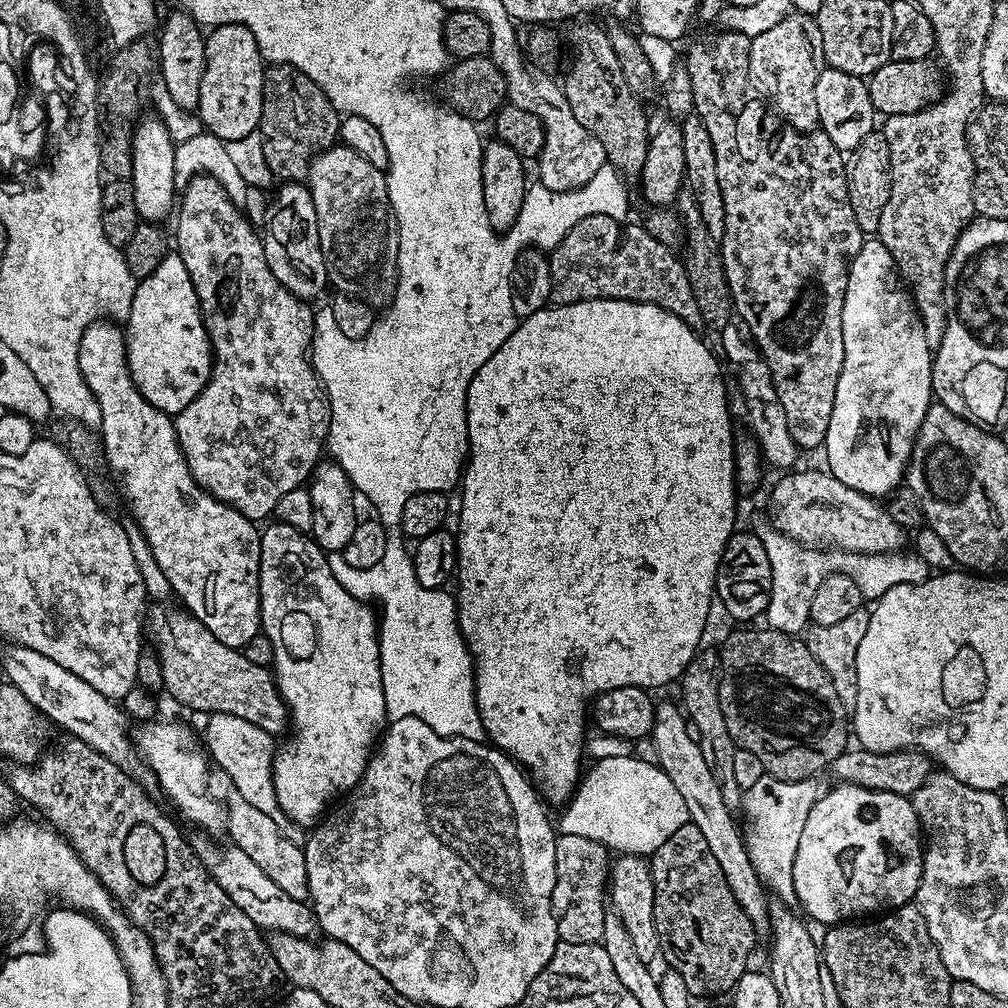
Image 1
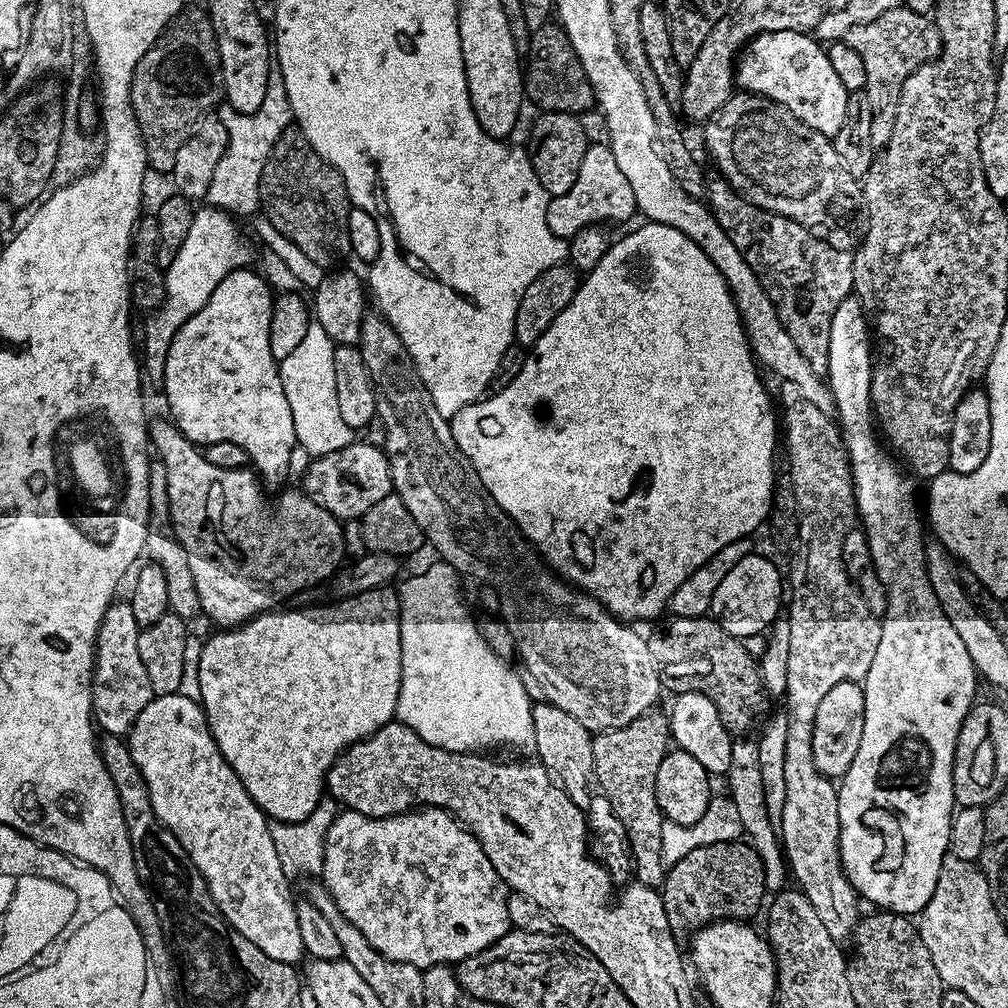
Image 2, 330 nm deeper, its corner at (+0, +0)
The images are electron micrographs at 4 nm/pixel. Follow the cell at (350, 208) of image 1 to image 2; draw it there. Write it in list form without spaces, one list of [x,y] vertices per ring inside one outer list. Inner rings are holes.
[[[379,314],[365,315],[361,322],[361,334],[358,343],[358,349],[366,364],[366,369],[369,370],[369,376],[372,379],[373,392],[376,395],[376,417],[384,427],[384,441],[382,447],[384,455],[388,458],[390,466],[390,474],[392,475],[392,486],[395,495],[402,498],[402,502],[406,506],[406,510],[410,510],[410,518],[414,518],[414,522],[418,522],[418,526],[424,531],[424,539],[429,545],[433,544],[436,547],[436,552],[441,556],[443,563],[449,569],[456,570],[460,568],[459,575],[473,576],[481,585],[488,585],[497,592],[500,596],[500,606],[498,611],[499,619],[503,620],[505,626],[510,630],[510,634],[516,643],[515,655],[520,656],[520,660],[524,663],[524,668],[530,675],[536,679],[538,687],[544,691],[543,699],[549,704],[558,706],[562,710],[566,710],[566,714],[570,714],[570,718],[578,718],[578,722],[582,722],[582,726],[586,726],[588,731],[597,734],[604,731],[612,731],[618,727],[624,727],[630,722],[634,722],[639,716],[646,715],[647,712],[653,711],[657,707],[656,699],[662,693],[662,685],[658,678],[658,670],[654,670],[654,662],[650,658],[650,646],[647,639],[642,635],[639,636],[632,628],[627,628],[623,619],[617,618],[598,603],[593,596],[589,596],[583,590],[574,590],[573,585],[565,582],[555,572],[549,570],[542,563],[542,557],[536,551],[533,545],[529,544],[524,539],[524,535],[520,532],[520,527],[511,520],[505,512],[498,506],[498,502],[494,502],[494,498],[486,490],[486,486],[482,486],[482,478],[478,478],[478,474],[474,470],[474,466],[462,454],[462,450],[458,450],[458,446],[452,437],[452,425],[442,415],[440,409],[434,406],[430,393],[424,389],[422,378],[417,374],[416,368],[412,365],[410,354],[406,350],[402,338],[388,324],[387,320]]]

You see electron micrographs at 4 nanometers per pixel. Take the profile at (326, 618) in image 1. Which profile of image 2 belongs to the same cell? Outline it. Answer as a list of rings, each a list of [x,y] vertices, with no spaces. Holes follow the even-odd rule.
[[[247,267],[226,274],[226,278],[218,282],[214,294],[210,294],[210,302],[206,302],[206,306],[202,306],[202,310],[198,310],[198,314],[186,321],[178,334],[174,334],[170,354],[166,354],[164,393],[171,419],[181,436],[197,446],[214,442],[234,442],[234,446],[242,446],[251,467],[262,480],[264,475],[263,483],[269,489],[279,489],[279,484],[292,468],[292,455],[298,452],[298,445],[294,414],[290,414],[290,402],[282,386],[278,361],[270,350],[273,303],[273,289],[269,288],[259,271]]]

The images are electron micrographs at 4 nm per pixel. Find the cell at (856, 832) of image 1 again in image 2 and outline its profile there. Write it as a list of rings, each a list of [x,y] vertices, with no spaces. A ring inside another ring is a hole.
[[[852,298],[843,300],[838,310],[834,310],[834,322],[830,322],[830,358],[826,380],[832,389],[836,407],[834,416],[852,468],[858,524],[870,542],[870,558],[874,558],[874,570],[878,570],[888,605],[880,621],[882,638],[874,653],[874,662],[870,662],[870,670],[862,682],[862,742],[858,742],[858,750],[846,774],[838,780],[840,857],[846,878],[854,886],[857,897],[864,899],[865,896],[870,903],[876,904],[872,906],[877,909],[912,918],[923,912],[926,902],[930,902],[944,857],[949,855],[948,839],[956,804],[952,781],[954,750],[962,722],[977,699],[978,677],[966,645],[962,638],[958,638],[954,626],[950,626],[950,618],[946,618],[930,586],[924,540],[926,524],[922,519],[921,505],[920,508],[916,505],[913,477],[907,471],[900,472],[901,465],[884,453],[885,445],[874,431],[870,398],[873,359],[870,325],[863,306]]]

